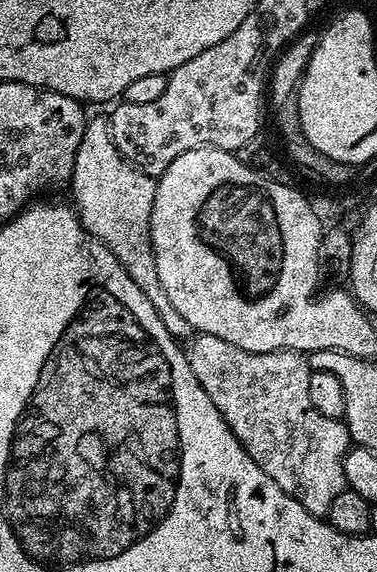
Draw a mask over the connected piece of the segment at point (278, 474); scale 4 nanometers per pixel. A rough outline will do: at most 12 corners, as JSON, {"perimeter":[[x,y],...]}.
{"perimeter":[[197,334],[188,364],[258,469],[311,515],[346,490],[343,419],[298,351]]}

